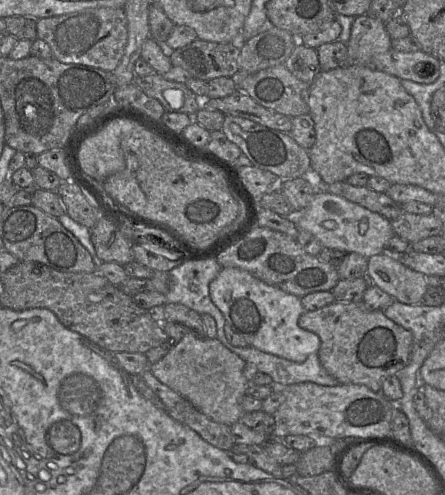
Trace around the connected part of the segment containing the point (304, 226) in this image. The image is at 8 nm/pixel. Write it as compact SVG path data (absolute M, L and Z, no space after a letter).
M327 190L317 191L303 211L294 211L293 220L299 230L313 234L323 247L355 252L367 258L381 254L386 243L395 235L389 219Z

